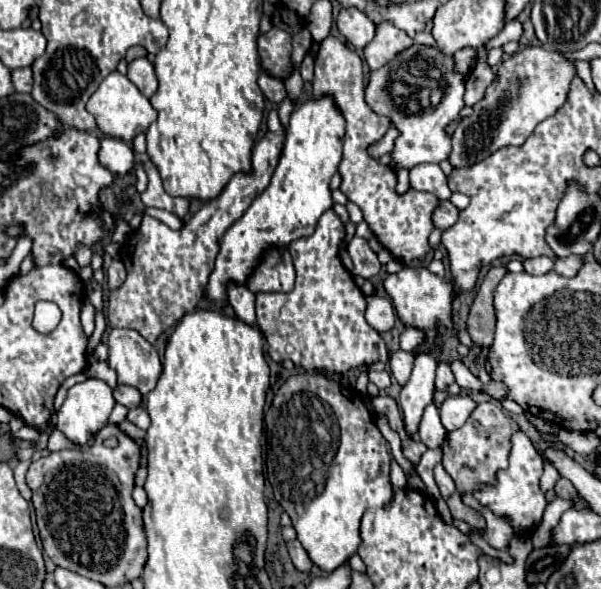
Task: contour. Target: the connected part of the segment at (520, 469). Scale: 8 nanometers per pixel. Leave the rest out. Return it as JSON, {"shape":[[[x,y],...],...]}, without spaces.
{"shape":[[[516,430],[512,434],[512,452],[510,452],[508,470],[498,472],[498,484],[484,488],[482,492],[474,492],[474,498],[478,498],[484,506],[488,506],[498,516],[510,516],[516,534],[522,536],[530,526],[542,520],[546,508],[546,498],[538,486],[540,476],[542,476],[542,458],[538,450],[522,430]]]}

